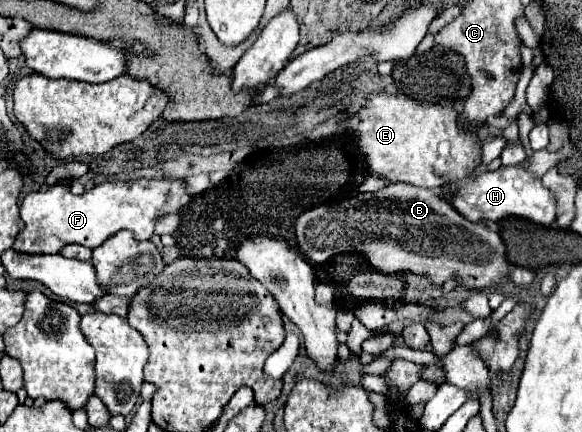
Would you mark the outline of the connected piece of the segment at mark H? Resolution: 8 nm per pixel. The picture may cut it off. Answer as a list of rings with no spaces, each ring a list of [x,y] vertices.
[[[525,163],[513,167],[501,167],[499,171],[483,171],[477,179],[465,179],[459,187],[457,195],[451,199],[451,205],[463,213],[469,221],[499,221],[503,217],[515,215],[529,219],[539,225],[555,223],[555,203],[551,193],[535,179],[527,169]]]

